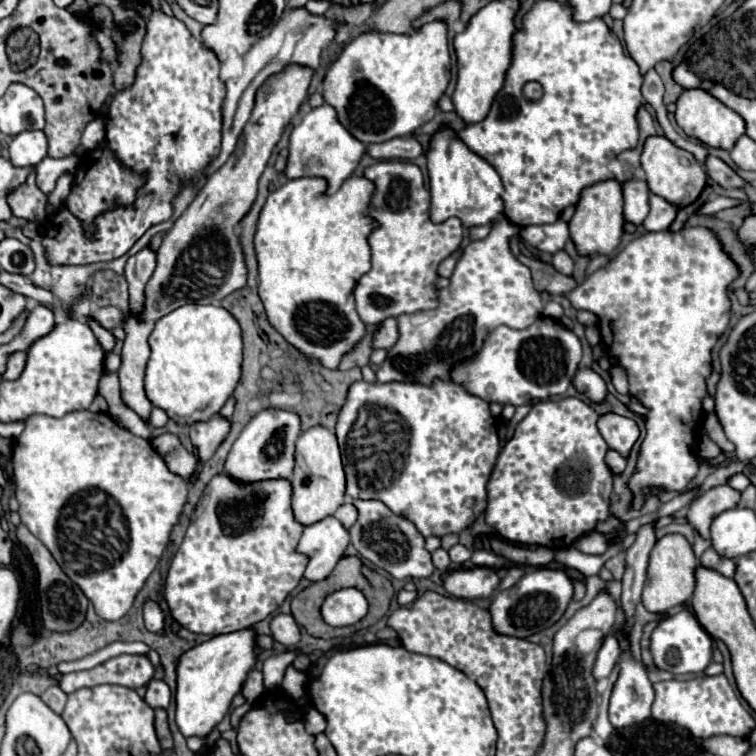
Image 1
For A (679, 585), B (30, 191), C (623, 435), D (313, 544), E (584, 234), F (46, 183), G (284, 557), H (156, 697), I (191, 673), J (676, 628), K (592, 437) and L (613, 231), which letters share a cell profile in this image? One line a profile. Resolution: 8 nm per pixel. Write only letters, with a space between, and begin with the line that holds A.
A
B
C
D
E L
F
G
H
I
J
K

